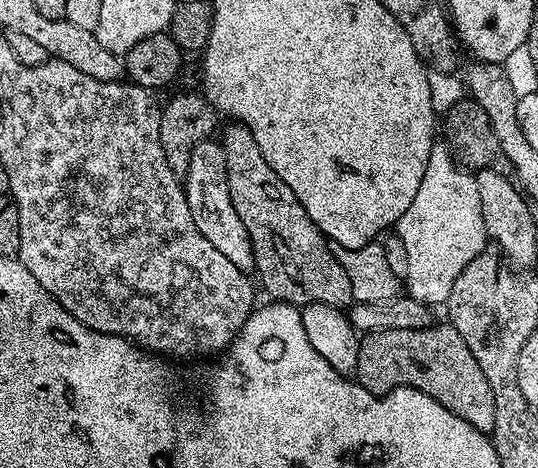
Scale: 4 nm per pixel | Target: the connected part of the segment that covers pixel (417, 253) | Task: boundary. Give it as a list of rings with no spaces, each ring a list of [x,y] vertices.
[[[443,144],[432,146],[418,195],[406,207],[394,226],[395,236],[402,239],[408,259],[406,289],[417,303],[443,306],[454,279],[466,271],[466,263],[489,244],[482,219],[482,199],[478,199],[478,183],[469,170],[461,167]]]

